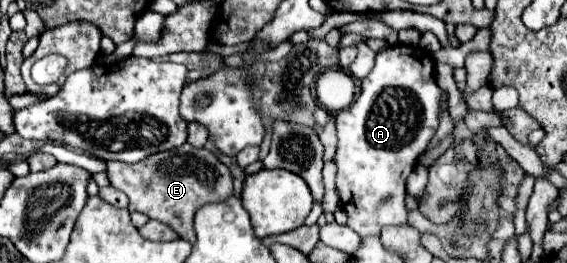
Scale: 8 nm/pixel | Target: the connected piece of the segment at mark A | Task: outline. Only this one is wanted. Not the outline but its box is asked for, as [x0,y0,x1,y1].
[333,45,449,237]

